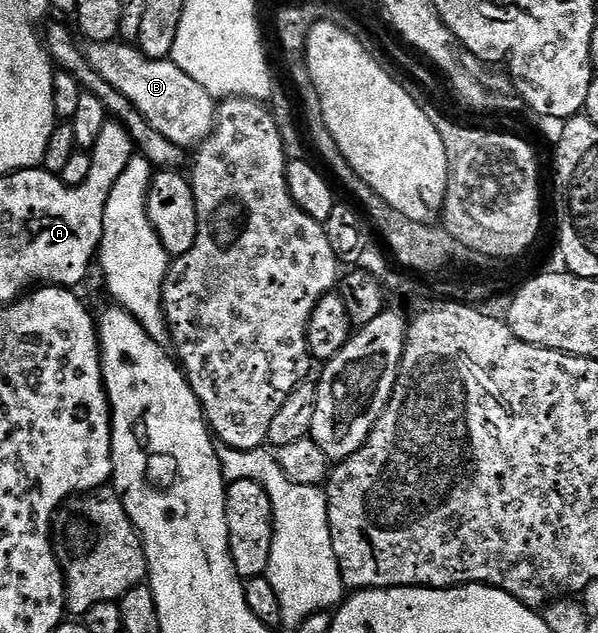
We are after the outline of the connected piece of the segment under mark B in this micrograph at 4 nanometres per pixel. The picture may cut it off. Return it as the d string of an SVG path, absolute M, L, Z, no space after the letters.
M111 41L108 43L93 43L87 46L85 56L90 70L99 80L112 87L121 98L138 109L139 115L159 135L168 141L172 141L179 149L193 148L202 142L210 133L214 112L215 100L206 93L202 86L192 81L183 70L173 63L173 60L160 61L147 60L137 48L130 43Z

